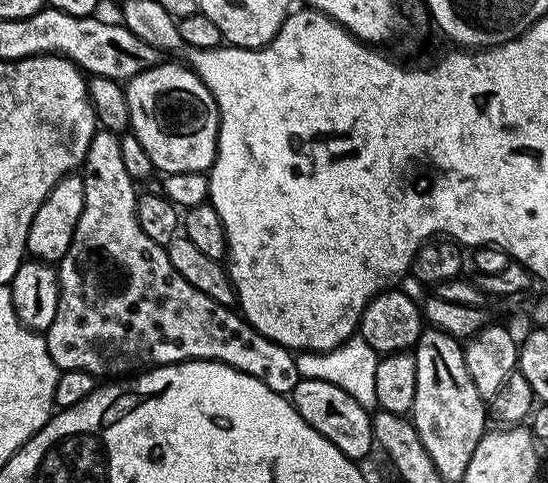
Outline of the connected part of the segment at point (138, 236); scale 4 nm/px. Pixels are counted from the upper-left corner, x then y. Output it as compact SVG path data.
M98 129L94 133L83 164L83 178L83 213L71 245L59 264L59 309L55 309L51 329L44 332L45 344L58 372L86 371L95 377L129 377L150 367L206 359L239 369L263 381L263 385L275 393L292 396L299 378L297 355L288 347L263 337L236 310L221 306L207 297L207 293L199 293L199 289L187 285L187 281L175 273L168 250L151 241L151 237L139 229L139 191L133 188L136 187L135 181L127 177L127 169L123 166L121 135L118 132Z

